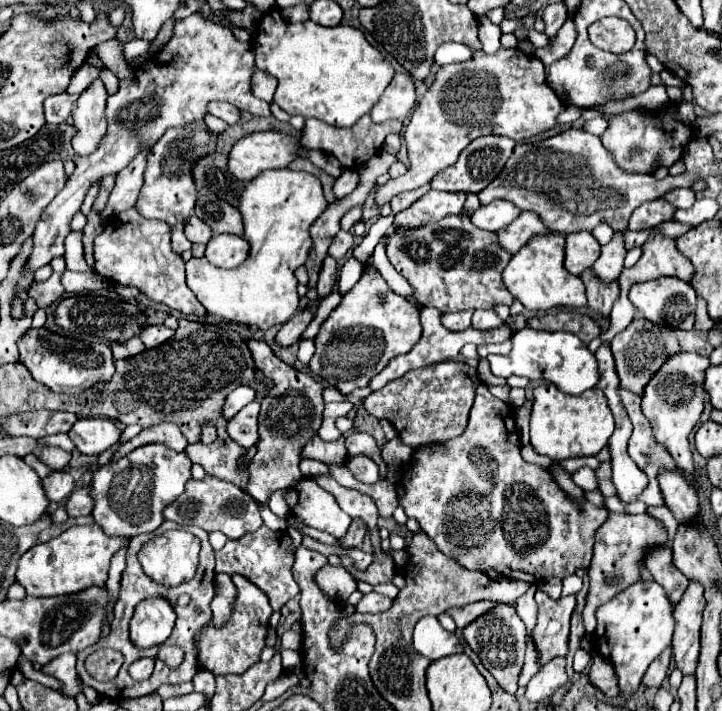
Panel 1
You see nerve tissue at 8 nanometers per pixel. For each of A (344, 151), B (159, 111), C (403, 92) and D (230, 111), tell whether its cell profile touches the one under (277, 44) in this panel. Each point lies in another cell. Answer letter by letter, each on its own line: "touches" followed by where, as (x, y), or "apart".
A: touches (333, 125)
B: touches (254, 53)
C: touches (383, 92)
D: apart

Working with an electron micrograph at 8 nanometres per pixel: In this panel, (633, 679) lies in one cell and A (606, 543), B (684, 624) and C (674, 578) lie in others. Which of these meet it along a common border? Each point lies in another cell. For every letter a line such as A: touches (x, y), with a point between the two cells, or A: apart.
A: touches (607, 602)
B: touches (674, 624)
C: touches (665, 591)

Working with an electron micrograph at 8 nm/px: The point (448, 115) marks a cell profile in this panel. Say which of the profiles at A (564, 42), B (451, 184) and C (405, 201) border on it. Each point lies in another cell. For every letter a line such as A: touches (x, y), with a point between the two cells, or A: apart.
A: touches (539, 59)
B: touches (469, 144)
C: touches (409, 190)

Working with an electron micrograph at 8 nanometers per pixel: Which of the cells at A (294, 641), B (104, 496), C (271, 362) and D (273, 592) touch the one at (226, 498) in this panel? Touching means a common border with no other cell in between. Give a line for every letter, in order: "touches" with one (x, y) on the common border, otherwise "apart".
A: apart
B: touches (175, 499)
C: touches (250, 495)
D: touches (245, 533)

